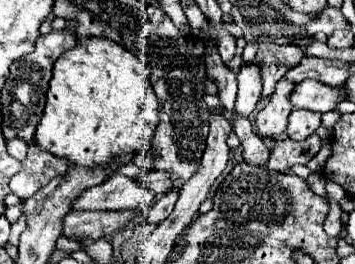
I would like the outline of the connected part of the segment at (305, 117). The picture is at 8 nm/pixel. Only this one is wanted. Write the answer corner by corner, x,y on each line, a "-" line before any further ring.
293,109
289,123
287,123
287,135
293,141
303,141
307,139
311,133
315,133
315,129
321,125
321,115
315,111
307,111
307,109

